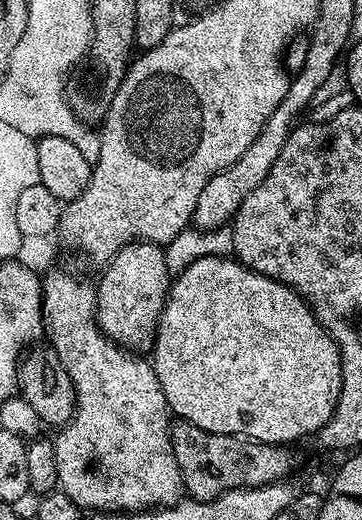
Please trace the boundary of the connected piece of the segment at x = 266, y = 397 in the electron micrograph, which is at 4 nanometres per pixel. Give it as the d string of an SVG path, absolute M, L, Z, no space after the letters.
M222 255L202 257L171 280L168 300L164 302L164 308L156 326L156 341L150 348L150 362L158 377L158 385L168 402L168 410L177 420L198 425L198 429L206 429L210 433L243 435L246 439L257 439L260 443L292 445L295 439L300 439L303 435L315 436L316 432L322 429L322 425L330 421L338 405L338 393L342 389L340 350L335 341L328 336L328 330L318 322L316 314L312 312L307 301L286 285L254 269L244 267L235 257Z

